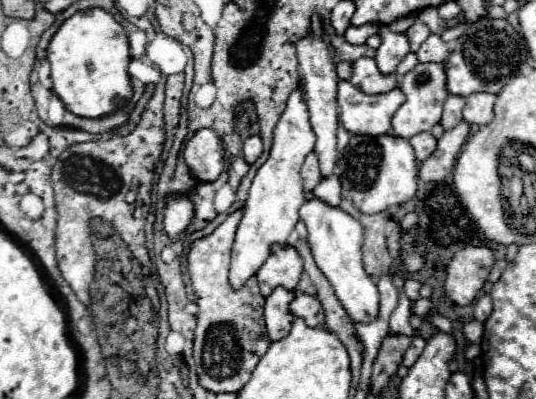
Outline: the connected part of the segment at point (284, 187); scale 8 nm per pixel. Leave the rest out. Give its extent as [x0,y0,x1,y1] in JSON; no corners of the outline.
[230,90,316,290]

